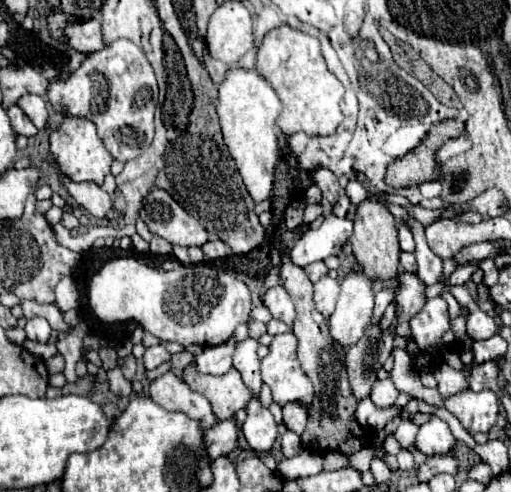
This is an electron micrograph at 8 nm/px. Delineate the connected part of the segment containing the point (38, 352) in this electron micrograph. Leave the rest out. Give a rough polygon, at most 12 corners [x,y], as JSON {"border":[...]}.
{"border":[[27,339],[31,355],[49,359],[59,353],[53,343],[37,343]]}

